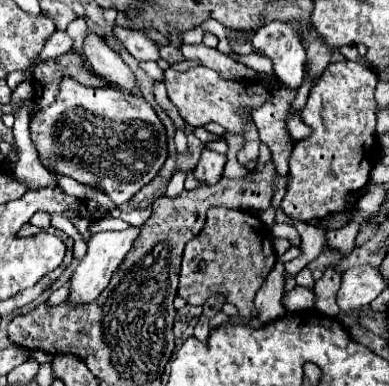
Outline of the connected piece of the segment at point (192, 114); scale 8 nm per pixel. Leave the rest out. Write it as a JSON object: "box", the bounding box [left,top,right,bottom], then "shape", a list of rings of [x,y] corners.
{"box":[164,65,270,133],"shape":[[[202,65],[192,67],[184,73],[174,71],[170,67],[170,69],[164,71],[164,83],[166,83],[166,89],[168,89],[168,95],[170,95],[172,103],[178,105],[180,115],[186,123],[190,123],[194,127],[202,127],[210,121],[216,121],[224,129],[234,131],[234,133],[242,131],[242,119],[238,117],[240,107],[254,109],[270,97],[270,91],[256,81],[226,81],[216,71],[212,71],[208,67],[202,67]]]}

